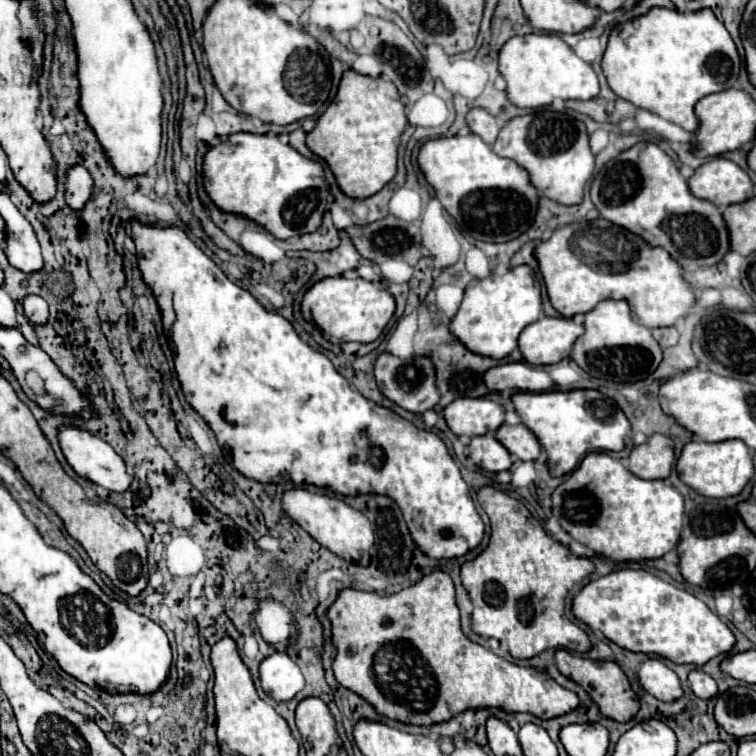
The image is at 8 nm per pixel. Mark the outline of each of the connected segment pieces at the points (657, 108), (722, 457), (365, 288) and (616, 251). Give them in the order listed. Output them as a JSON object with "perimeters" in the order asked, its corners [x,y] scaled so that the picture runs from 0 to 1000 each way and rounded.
{"perimeters":[[[[862,9],[857,17],[844,20],[828,30],[820,30],[810,38],[796,75],[796,94],[810,120],[823,131],[831,131],[841,142],[862,147],[876,157],[899,165],[907,173],[921,173],[923,171],[923,157],[918,149],[921,134],[939,123],[971,115],[979,97],[979,75],[966,44],[960,41],[958,30],[950,28],[942,12],[899,17],[894,12]]],[[[960,581],[958,586],[913,583],[905,589],[894,610],[894,623],[899,628],[899,636],[915,644],[921,652],[939,660],[960,660],[976,655],[984,647],[984,642],[997,628],[997,615],[989,591],[979,586],[979,581]]],[[[456,361],[415,374],[399,393],[399,419],[415,427],[426,443],[444,456],[460,451],[492,454],[505,443],[511,427],[521,417],[521,406],[521,393],[508,380],[497,380],[467,362],[456,365]]],[[[796,287],[786,292],[754,295],[754,298],[735,303],[728,316],[714,319],[706,327],[706,340],[714,351],[714,361],[720,366],[728,401],[746,419],[757,419],[762,414],[778,414],[786,409],[788,401],[799,396],[825,396],[831,398],[839,422],[852,427],[852,433],[860,433],[860,435],[889,433],[894,422],[905,419],[907,411],[921,398],[913,377],[902,366],[899,351],[876,327],[860,327],[844,311],[828,303],[820,303],[817,298],[810,298],[799,292]]]]}

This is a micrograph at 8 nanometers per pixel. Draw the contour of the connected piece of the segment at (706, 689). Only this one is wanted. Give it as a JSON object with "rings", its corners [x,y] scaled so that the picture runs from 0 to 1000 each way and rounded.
{"rings":[[[918,885],[910,893],[910,901],[913,901],[913,909],[915,909],[918,919],[926,919],[926,925],[939,925],[950,917],[947,901],[939,893],[934,893],[929,885]]]}

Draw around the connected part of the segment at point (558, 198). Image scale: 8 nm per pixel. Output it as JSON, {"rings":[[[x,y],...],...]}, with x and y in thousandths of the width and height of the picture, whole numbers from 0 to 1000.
{"rings":[[[714,144],[690,155],[677,155],[659,176],[651,200],[661,208],[672,208],[693,221],[704,237],[704,245],[722,258],[725,263],[741,271],[765,271],[772,258],[772,245],[783,234],[786,205],[778,192],[778,176],[770,160],[728,147]]]}

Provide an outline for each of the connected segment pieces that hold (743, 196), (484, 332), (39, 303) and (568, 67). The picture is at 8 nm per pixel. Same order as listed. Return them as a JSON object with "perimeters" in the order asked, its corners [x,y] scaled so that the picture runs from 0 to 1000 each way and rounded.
{"perimeters":[[[[944,208],[926,218],[910,237],[910,247],[915,258],[937,263],[950,274],[981,269],[997,258],[992,234],[974,216],[958,208]]],[[[698,351],[677,353],[667,364],[646,364],[616,380],[606,414],[595,425],[595,438],[619,459],[619,464],[635,464],[635,470],[651,470],[651,475],[667,475],[685,459],[688,438],[717,419],[714,380],[706,374],[704,356]]],[[[34,390],[32,393],[32,417],[42,427],[56,430],[63,425],[63,401],[53,390]]],[[[701,44],[701,46],[688,46],[688,49],[677,49],[672,52],[672,57],[667,57],[667,62],[661,65],[659,73],[659,94],[669,107],[669,126],[672,134],[683,142],[717,142],[730,136],[735,128],[741,131],[786,131],[794,120],[791,115],[791,102],[786,97],[786,91],[780,89],[780,83],[770,81],[738,46],[725,46],[725,44]]]]}

